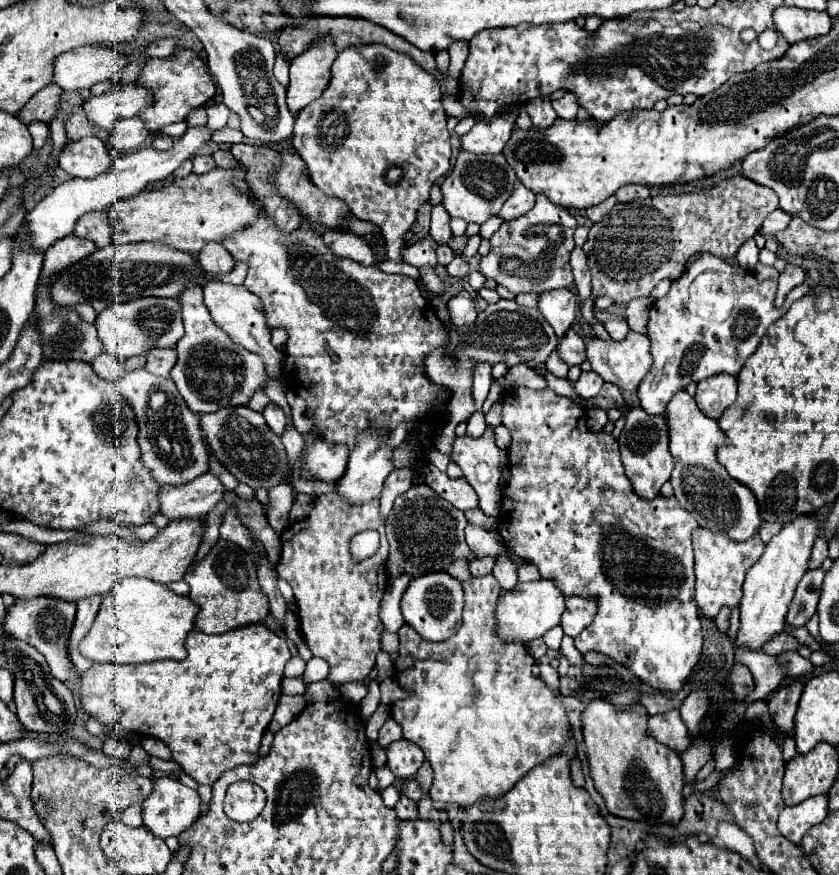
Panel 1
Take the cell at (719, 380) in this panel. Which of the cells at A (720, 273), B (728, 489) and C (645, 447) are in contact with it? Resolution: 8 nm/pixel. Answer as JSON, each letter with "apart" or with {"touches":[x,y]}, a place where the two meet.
{"A":{"touches":[717,373]},"B":{"touches":[702,411]},"C":"apart"}

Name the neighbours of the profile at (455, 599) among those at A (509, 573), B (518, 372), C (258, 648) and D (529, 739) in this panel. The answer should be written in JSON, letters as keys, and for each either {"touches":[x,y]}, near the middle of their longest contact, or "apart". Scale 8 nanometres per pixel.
{"A":"apart","B":"apart","C":"apart","D":{"touches":[454,633]}}

